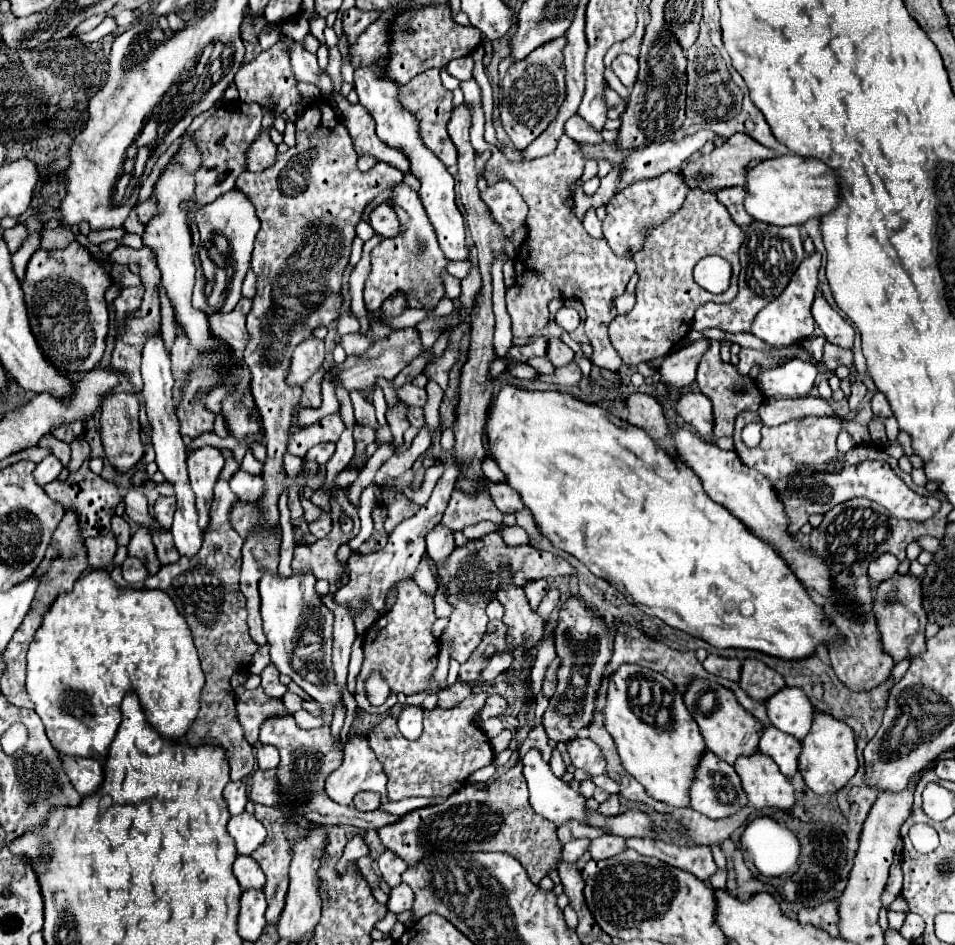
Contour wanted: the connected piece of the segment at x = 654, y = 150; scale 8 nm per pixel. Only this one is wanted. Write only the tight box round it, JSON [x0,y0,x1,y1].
[617,128,717,190]

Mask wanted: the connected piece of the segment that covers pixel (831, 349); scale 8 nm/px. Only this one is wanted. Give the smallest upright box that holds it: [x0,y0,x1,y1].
[823,344,853,370]

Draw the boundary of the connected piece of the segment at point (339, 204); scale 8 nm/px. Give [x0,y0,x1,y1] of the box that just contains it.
[235,100,403,646]

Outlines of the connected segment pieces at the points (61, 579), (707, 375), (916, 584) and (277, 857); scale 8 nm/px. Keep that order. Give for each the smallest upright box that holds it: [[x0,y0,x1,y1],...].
[[37,510,87,612],[697,340,763,438],[873,574,927,662],[251,804,289,924]]

